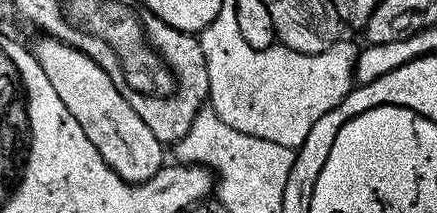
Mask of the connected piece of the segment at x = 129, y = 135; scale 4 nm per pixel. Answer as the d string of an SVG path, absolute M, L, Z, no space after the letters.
M43 35L41 39L32 44L34 57L40 62L40 70L48 74L48 82L52 82L52 90L56 90L60 102L68 106L68 114L72 114L72 118L80 122L80 130L88 134L88 142L100 150L107 166L127 184L151 180L164 167L162 141L144 126L144 118L132 110L110 75L88 58L88 54L53 36Z

